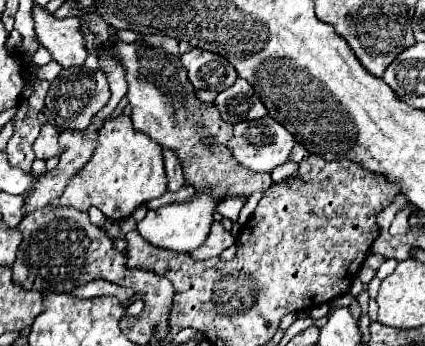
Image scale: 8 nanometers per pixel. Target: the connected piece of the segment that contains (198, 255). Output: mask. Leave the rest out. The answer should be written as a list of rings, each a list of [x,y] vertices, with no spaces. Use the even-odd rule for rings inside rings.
[[[213,222],[207,240],[199,248],[195,248],[191,252],[191,256],[193,256],[193,260],[209,260],[209,258],[219,256],[225,248],[229,248],[233,244],[235,244],[235,238],[231,236],[231,232],[227,232],[219,222]]]

